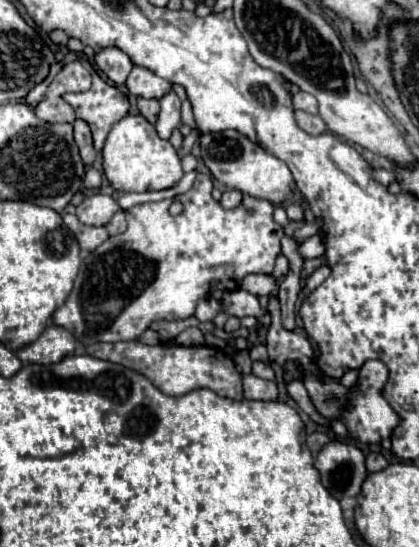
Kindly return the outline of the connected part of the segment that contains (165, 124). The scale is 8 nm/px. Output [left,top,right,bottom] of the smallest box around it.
[155,91,181,139]

